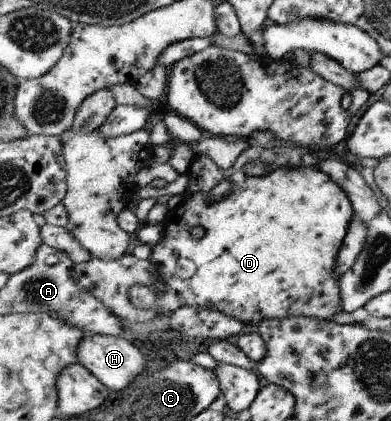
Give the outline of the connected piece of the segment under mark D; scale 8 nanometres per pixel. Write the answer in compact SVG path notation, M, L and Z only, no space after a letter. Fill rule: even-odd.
M250 146L237 158L236 164L221 170L211 158L203 154L194 156L185 172L189 182L182 195L182 203L169 211L162 221L165 228L163 240L153 246L150 254L150 262L155 264L163 278L165 292L157 292L153 286L133 286L129 290L131 302L137 308L153 308L156 314L173 313L181 306L199 306L253 326L261 320L291 317L329 319L342 312L339 296L341 275L335 272L335 262L354 218L353 206L338 182L315 168L319 159L313 153L302 146L270 148L268 152L263 147ZM266 159L270 170L263 176L249 176L243 170L251 160L260 162ZM225 178L231 182L229 196L219 202L211 202L209 192ZM195 226L205 230L203 238L195 238L191 234L191 228Z

